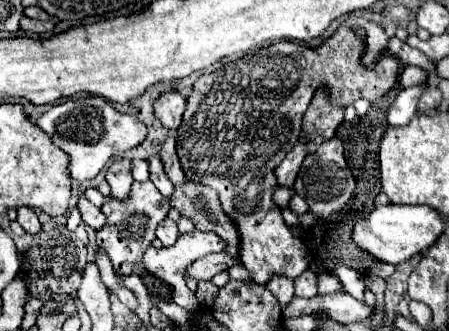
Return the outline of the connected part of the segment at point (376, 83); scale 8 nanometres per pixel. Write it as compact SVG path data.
M364 18L344 20L340 28L318 48L306 48L294 42L276 42L268 48L262 48L266 52L230 62L212 74L200 76L194 84L192 96L188 98L184 120L176 130L176 152L180 156L180 164L186 178L192 176L192 180L200 180L200 184L216 188L224 214L236 224L236 230L240 230L240 260L244 260L244 266L252 272L256 284L266 284L272 274L280 272L288 278L296 278L308 268L306 248L300 238L290 234L282 218L282 208L274 204L272 194L278 188L274 170L298 142L302 132L302 116L314 96L314 90L318 86L328 86L336 104L350 106L358 98L366 98L370 102L380 100L398 80L400 64L394 56L380 56L374 68L366 68L362 64L366 40L364 36L356 34L364 32L364 28L358 26L360 20Z

